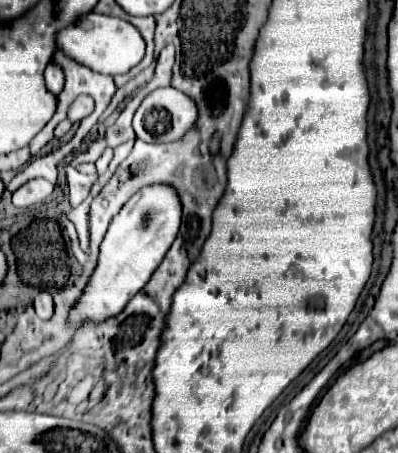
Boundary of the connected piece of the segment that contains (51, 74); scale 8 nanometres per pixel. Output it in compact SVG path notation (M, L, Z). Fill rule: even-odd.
M56 62L48 64L48 68L44 72L44 78L46 78L46 88L50 88L50 92L54 92L54 94L62 92L62 88L64 88L64 72Z

